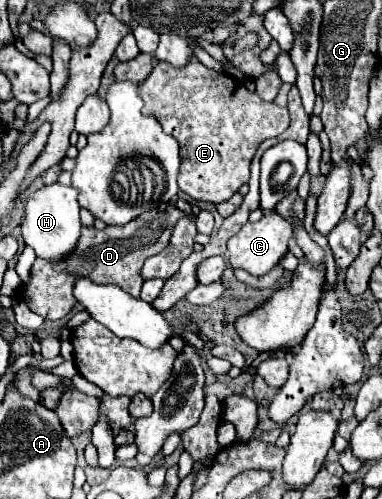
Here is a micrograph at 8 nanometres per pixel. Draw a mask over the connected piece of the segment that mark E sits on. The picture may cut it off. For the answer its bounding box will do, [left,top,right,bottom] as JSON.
[139,61,289,203]

